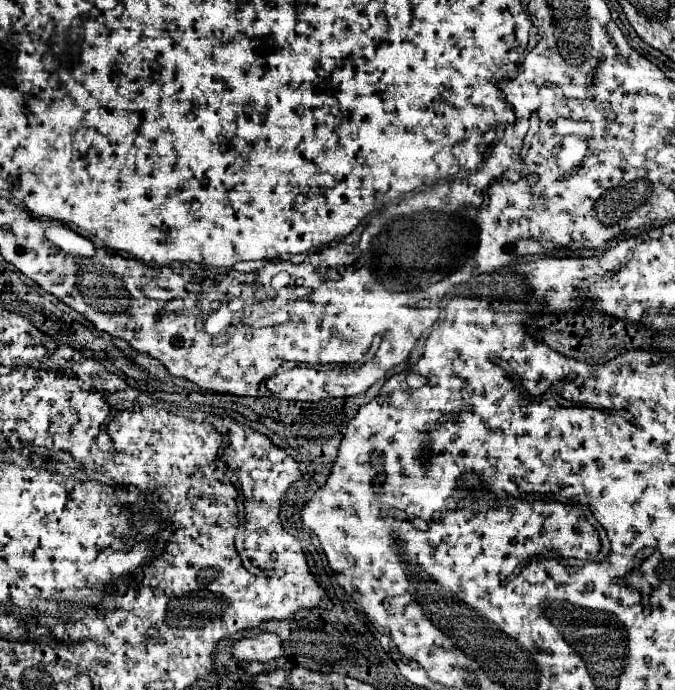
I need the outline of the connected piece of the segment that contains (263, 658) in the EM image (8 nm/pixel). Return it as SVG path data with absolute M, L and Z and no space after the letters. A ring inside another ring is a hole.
M257 633L257 635L247 635L235 641L231 645L231 655L239 661L267 663L283 655L283 645L275 633Z

